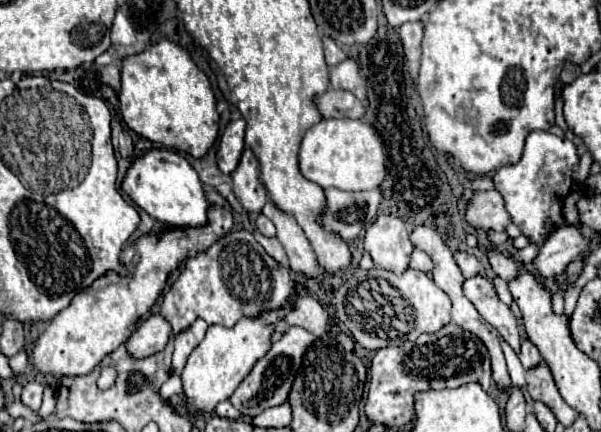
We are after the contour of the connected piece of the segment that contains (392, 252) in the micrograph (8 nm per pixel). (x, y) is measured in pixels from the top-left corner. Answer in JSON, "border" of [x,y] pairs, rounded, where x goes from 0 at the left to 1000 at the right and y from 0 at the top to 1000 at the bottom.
{"border":[[[632,498],[609,535],[606,576],[629,618],[669,637],[679,623],[689,567],[666,502]]]}

